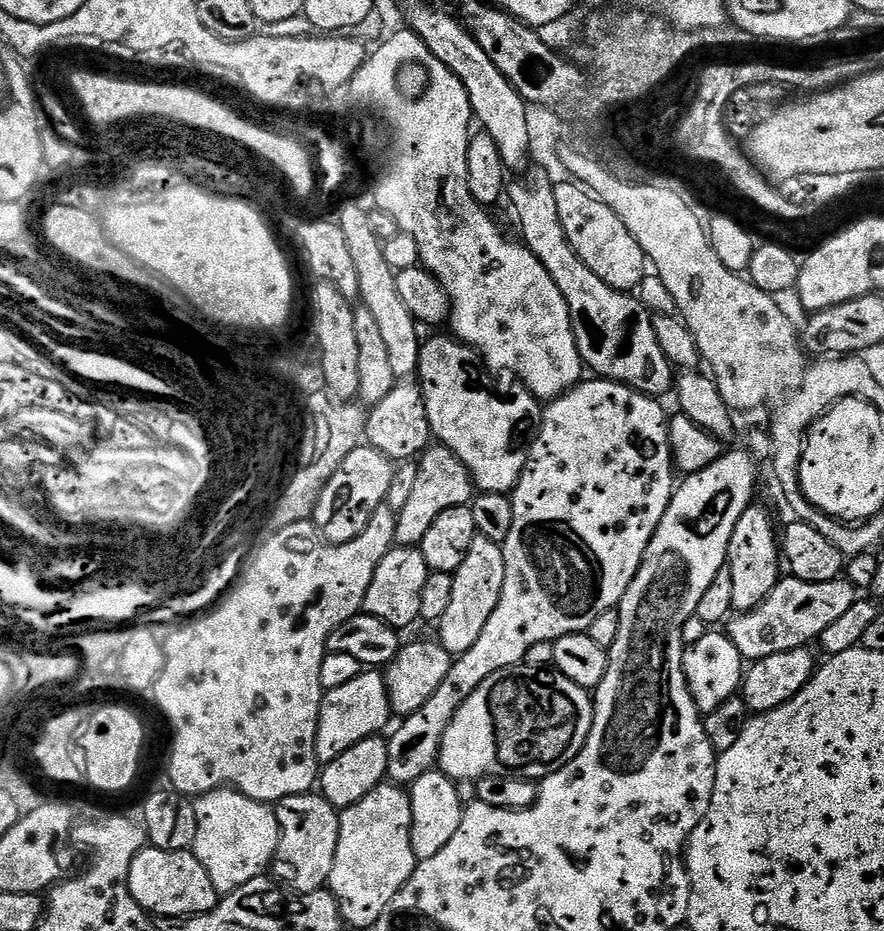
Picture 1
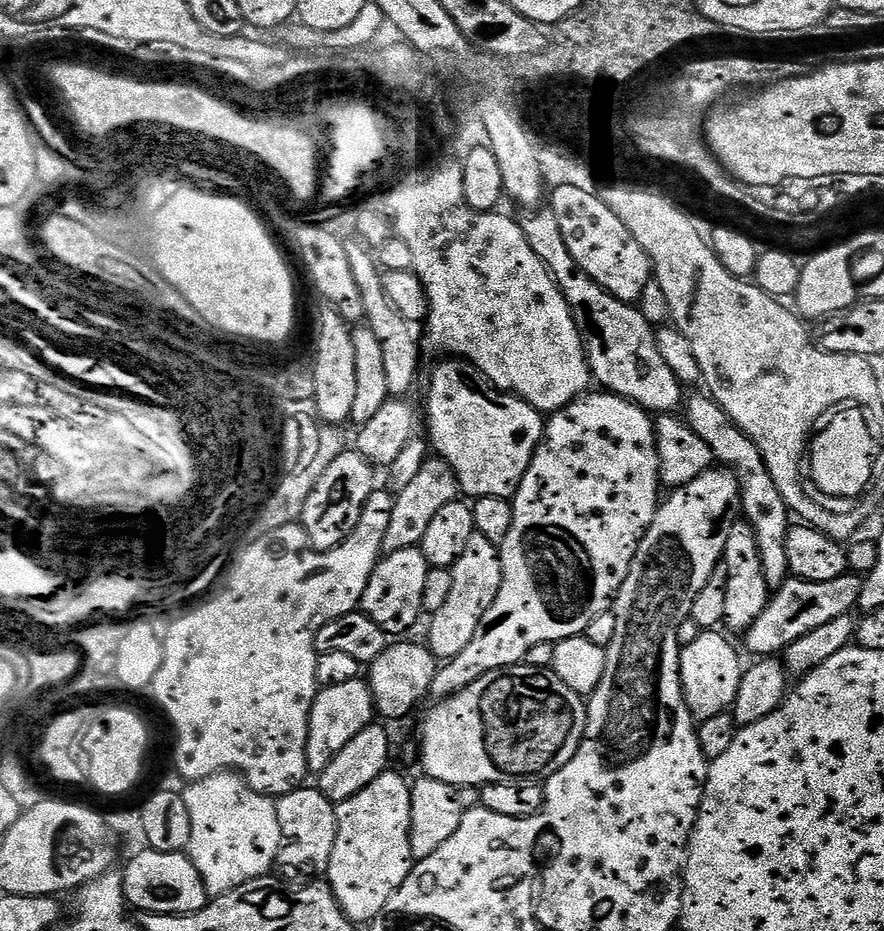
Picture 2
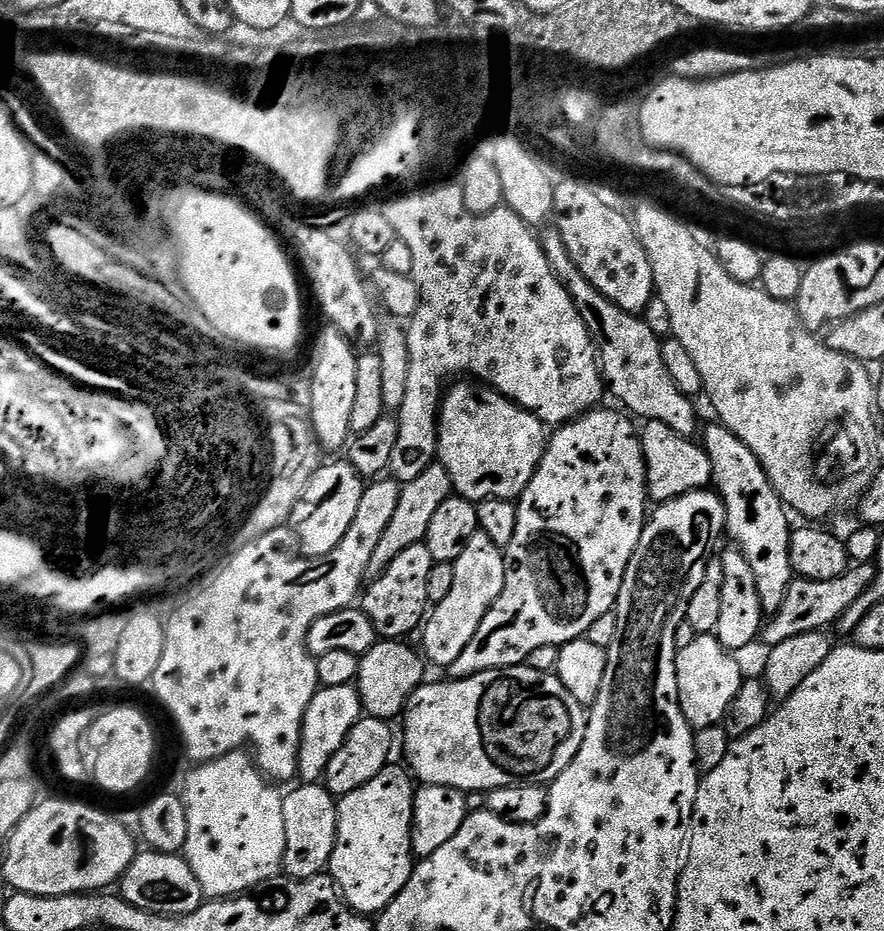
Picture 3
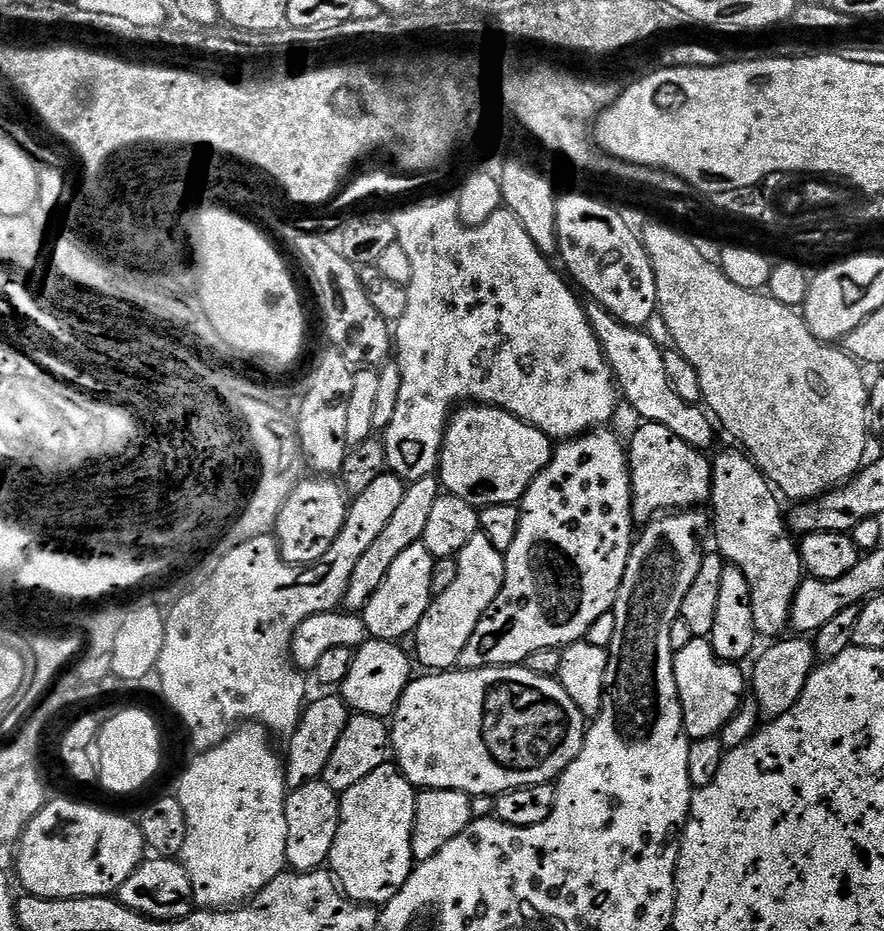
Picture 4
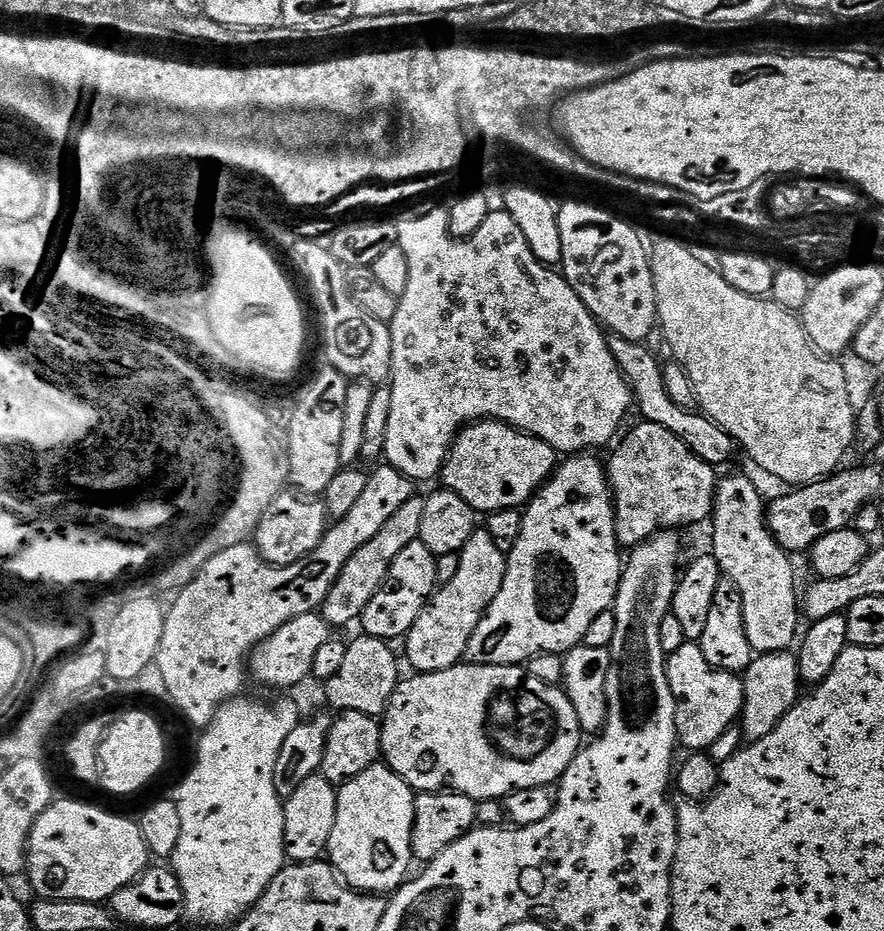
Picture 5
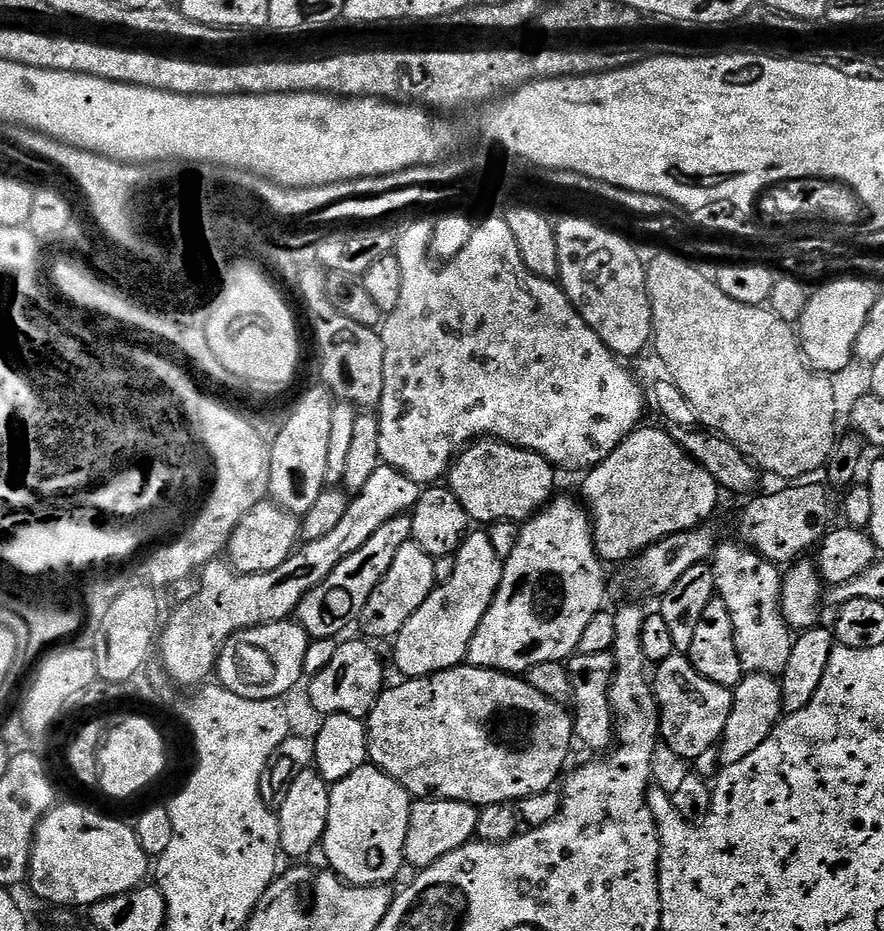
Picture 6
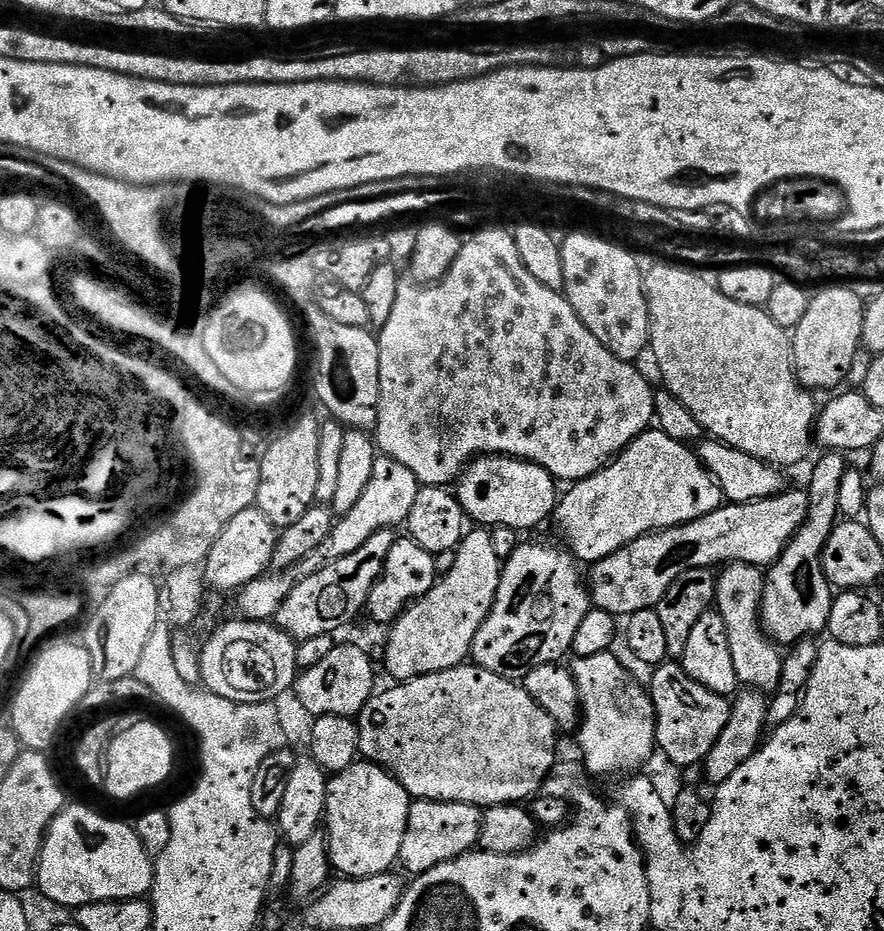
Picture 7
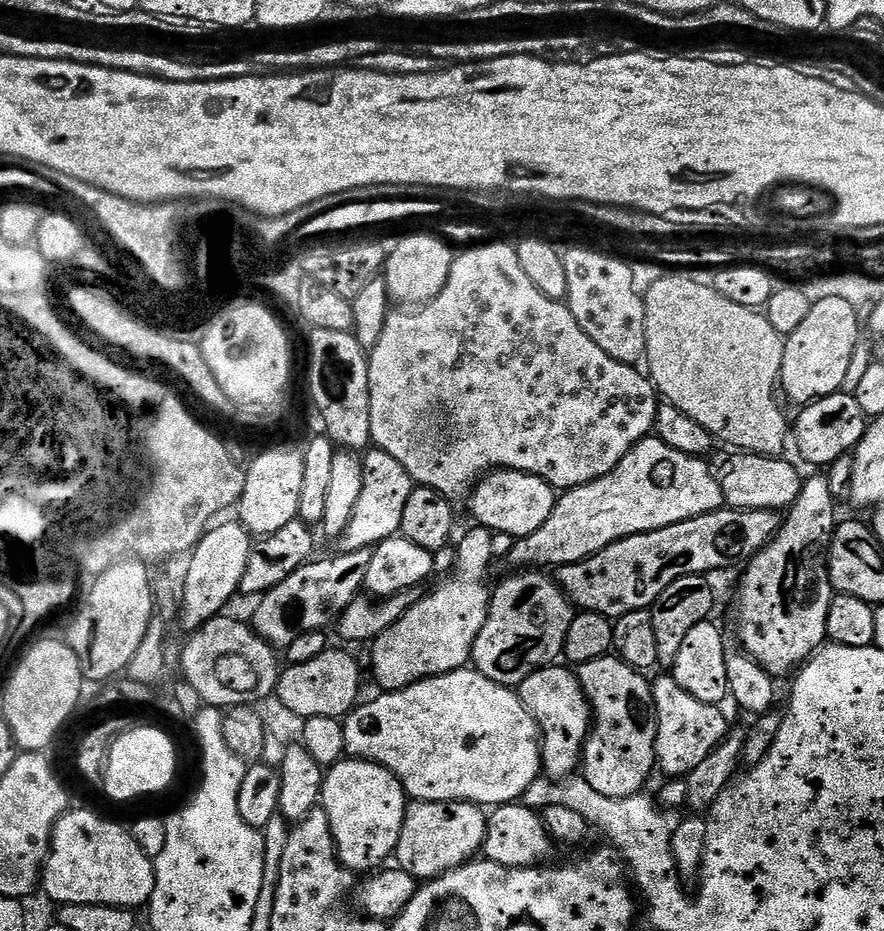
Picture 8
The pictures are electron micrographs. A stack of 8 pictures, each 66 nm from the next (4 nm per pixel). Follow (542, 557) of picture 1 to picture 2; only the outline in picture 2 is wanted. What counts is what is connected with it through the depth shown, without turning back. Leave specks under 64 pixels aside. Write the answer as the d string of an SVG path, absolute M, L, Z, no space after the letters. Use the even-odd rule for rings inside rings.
M607 390L589 391L579 396L572 404L567 404L561 412L553 412L547 417L544 425L544 438L540 441L538 450L526 470L526 474L520 483L512 500L512 521L510 522L510 534L499 544L500 561L502 562L502 586L498 590L498 598L494 598L494 606L482 614L482 622L478 622L478 630L474 630L474 638L470 638L470 646L462 650L450 661L441 663L436 669L436 677L432 683L431 695L436 698L447 698L460 692L466 686L478 682L491 672L499 672L502 668L515 668L524 661L526 654L534 646L539 644L554 644L559 640L565 640L571 636L579 636L587 633L590 622L598 618L598 614L609 611L613 607L618 590L622 582L626 582L626 574L630 574L630 562L634 562L634 554L646 534L646 530L654 522L656 509L662 503L660 488L660 455L656 445L656 425L653 417L648 417L641 405L632 400L626 400L623 396L616 396Z

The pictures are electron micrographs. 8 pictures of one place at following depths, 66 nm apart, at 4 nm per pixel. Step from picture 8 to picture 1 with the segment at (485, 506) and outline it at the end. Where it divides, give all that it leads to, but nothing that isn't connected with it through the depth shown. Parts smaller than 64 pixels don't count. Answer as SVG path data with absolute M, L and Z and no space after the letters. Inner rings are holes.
M451 334L432 336L420 345L420 361L418 362L418 383L420 393L424 395L424 405L428 421L432 427L433 437L443 447L455 454L468 473L472 475L472 483L480 492L511 493L524 472L528 461L528 451L540 433L540 423L544 417L544 408L523 384L508 382L503 388L496 384L497 377L483 363L480 353L468 344L463 344Z

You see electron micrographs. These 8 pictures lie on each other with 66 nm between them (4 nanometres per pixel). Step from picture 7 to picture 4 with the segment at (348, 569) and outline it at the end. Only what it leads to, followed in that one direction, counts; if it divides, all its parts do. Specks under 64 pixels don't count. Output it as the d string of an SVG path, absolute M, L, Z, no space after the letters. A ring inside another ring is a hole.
M435 475L424 476L420 480L413 480L404 489L402 506L394 510L394 518L386 522L386 530L374 538L374 546L362 554L362 558L352 571L352 576L348 580L348 589L344 591L343 607L349 613L359 613L366 606L366 602L378 590L382 578L386 578L386 570L390 570L390 565L394 563L394 558L406 550L406 546L414 546L421 543L424 538L426 528L426 518L430 516L430 506L442 495L442 485Z

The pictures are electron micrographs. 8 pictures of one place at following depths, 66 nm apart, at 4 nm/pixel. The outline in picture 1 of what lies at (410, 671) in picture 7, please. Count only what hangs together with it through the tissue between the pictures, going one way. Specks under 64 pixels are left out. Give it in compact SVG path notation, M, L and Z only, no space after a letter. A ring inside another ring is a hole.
M476 535L474 542L470 542L466 558L462 558L462 566L458 566L458 570L452 573L454 590L450 594L450 607L438 622L438 643L452 657L461 656L466 650L470 650L470 646L474 646L474 642L478 642L490 614L494 614L494 606L498 606L505 578L503 547L490 542L490 538Z

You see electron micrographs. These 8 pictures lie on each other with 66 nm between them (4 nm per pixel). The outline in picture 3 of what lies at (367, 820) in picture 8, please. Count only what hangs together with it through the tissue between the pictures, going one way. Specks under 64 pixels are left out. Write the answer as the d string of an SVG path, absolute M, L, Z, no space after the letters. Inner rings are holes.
M389 763L366 786L339 797L336 805L336 841L327 871L344 903L353 912L379 914L412 876L412 803L416 793L407 767Z

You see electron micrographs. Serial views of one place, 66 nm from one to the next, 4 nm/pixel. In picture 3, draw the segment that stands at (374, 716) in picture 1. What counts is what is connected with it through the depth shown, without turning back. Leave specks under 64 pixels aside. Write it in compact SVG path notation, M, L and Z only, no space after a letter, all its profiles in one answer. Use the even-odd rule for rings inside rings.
M355 686L319 687L304 715L302 722L302 738L298 750L298 776L303 783L315 784L323 781L326 766L330 766L330 758L342 750L342 742L354 730L354 726L362 718L360 692Z

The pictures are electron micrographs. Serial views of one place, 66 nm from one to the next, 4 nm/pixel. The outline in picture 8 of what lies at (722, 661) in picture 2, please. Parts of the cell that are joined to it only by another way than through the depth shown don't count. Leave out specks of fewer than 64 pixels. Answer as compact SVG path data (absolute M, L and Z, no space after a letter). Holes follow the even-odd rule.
M665 674L654 680L652 697L658 713L656 762L659 771L664 771L665 777L668 778L684 778L723 743L730 732L730 725L726 722L726 718L722 718L717 705L694 698L694 694L686 691L671 674Z

